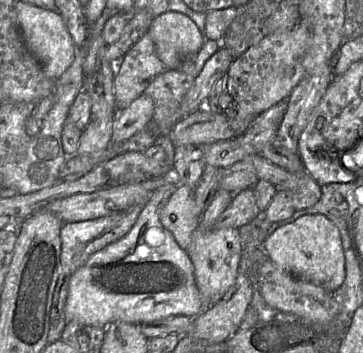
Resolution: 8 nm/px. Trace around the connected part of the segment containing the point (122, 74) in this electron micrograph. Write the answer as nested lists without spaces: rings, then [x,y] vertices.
[[[144,34],[124,55],[114,76],[117,109],[123,109],[138,98],[159,74],[170,69],[159,58],[152,37]]]

